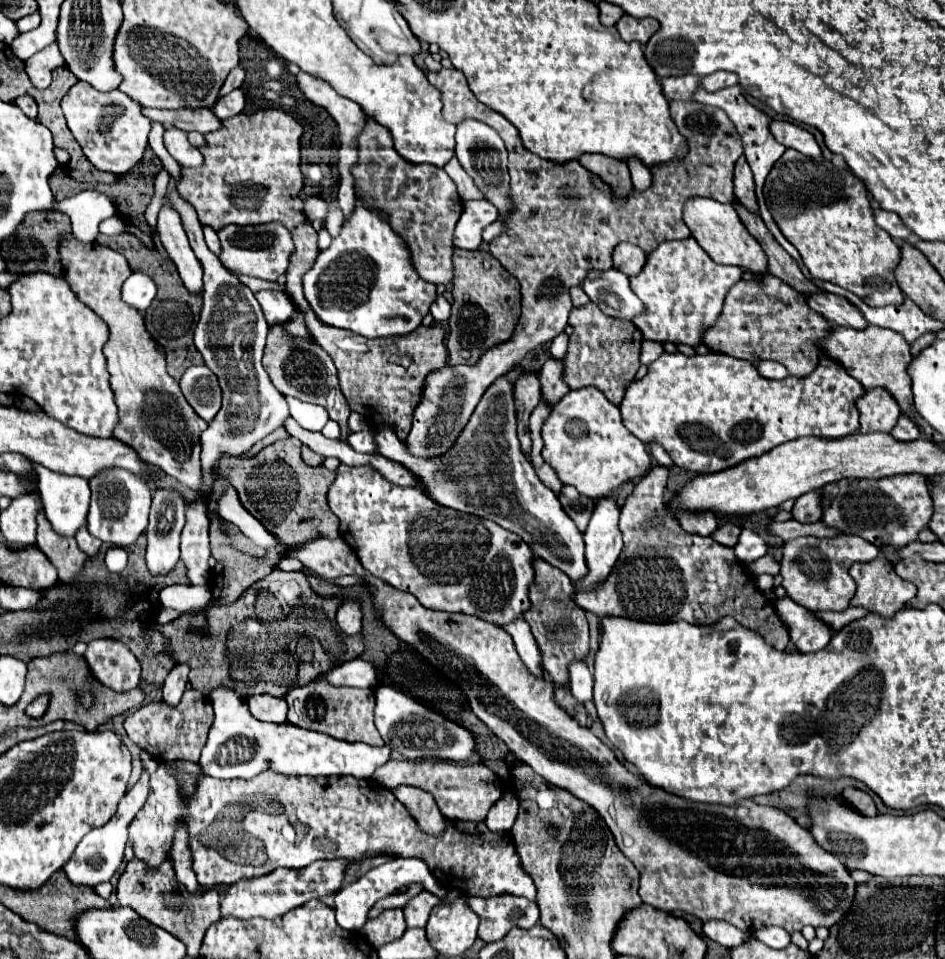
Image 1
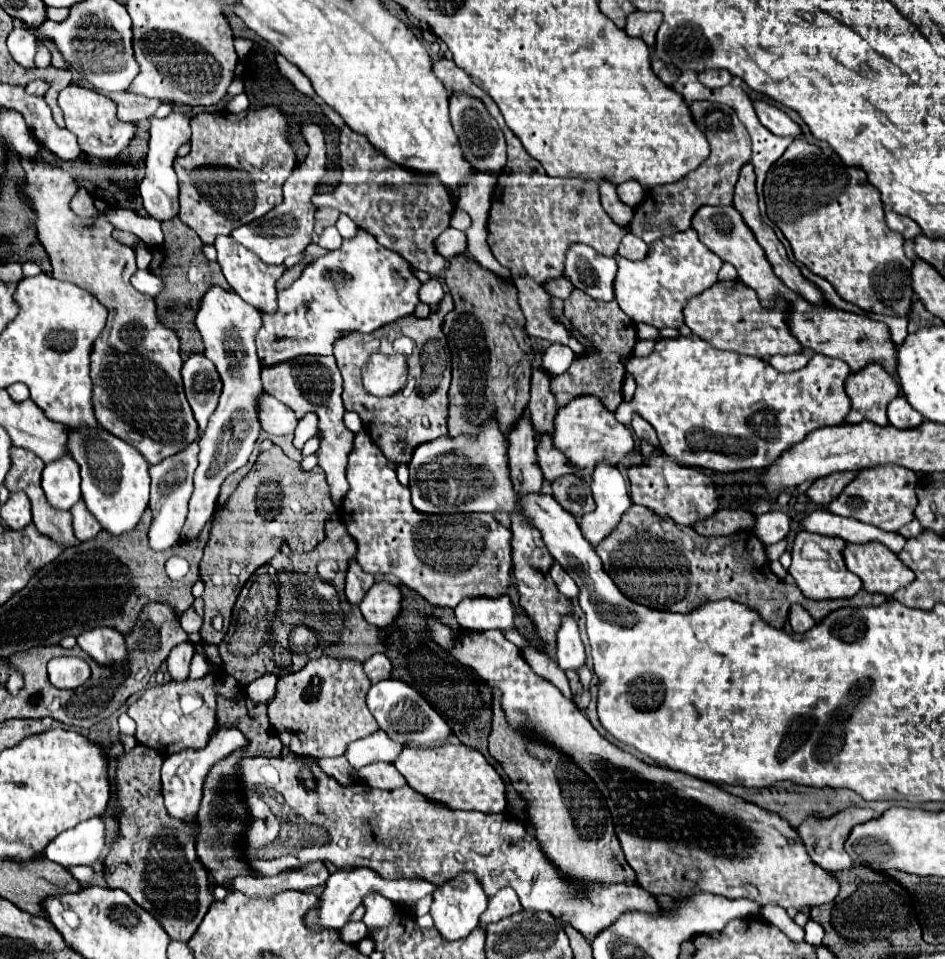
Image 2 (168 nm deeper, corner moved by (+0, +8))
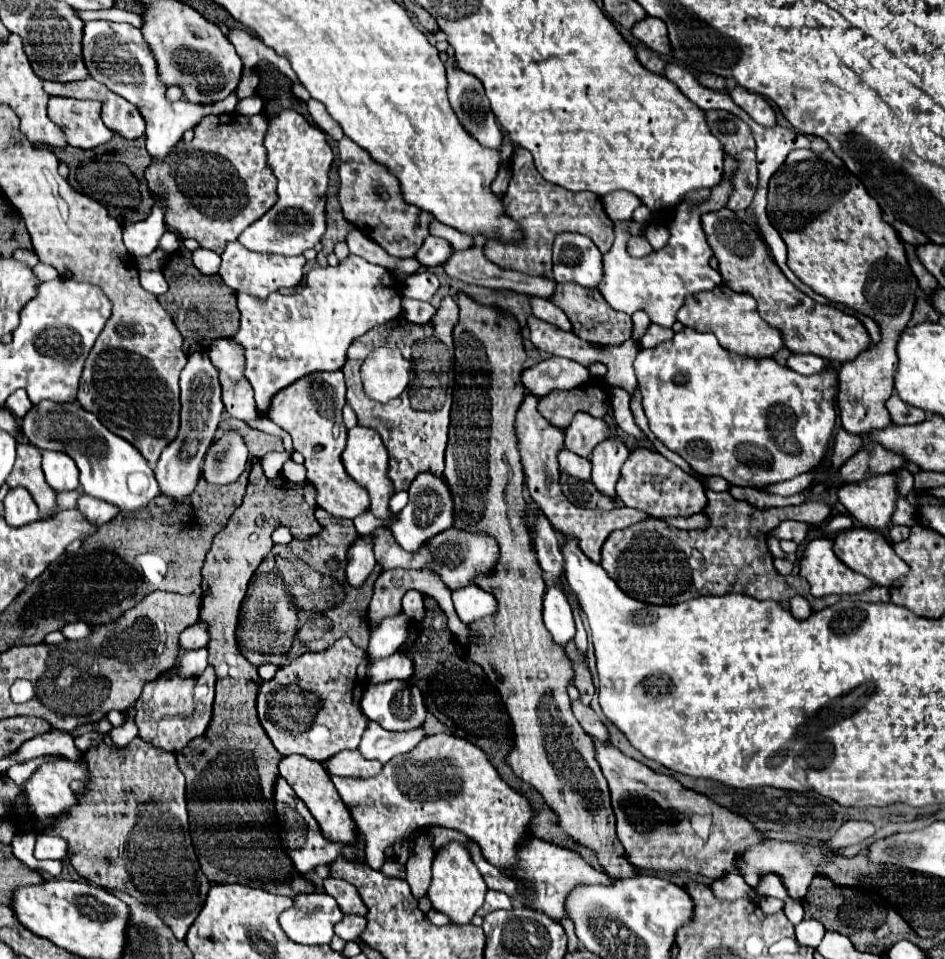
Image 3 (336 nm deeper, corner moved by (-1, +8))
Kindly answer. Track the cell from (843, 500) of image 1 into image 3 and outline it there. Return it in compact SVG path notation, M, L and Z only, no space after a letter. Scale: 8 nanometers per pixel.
M883 473L877 477L869 477L859 483L847 483L839 487L839 501L843 507L869 529L883 531L891 525L891 517L897 507L897 499L901 497L897 491L899 475Z

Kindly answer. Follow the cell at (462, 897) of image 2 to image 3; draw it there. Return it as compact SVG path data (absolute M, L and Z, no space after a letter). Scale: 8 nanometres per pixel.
M459 843L445 845L433 859L433 881L427 891L427 897L433 903L433 909L441 911L451 919L453 925L467 925L475 917L477 909L483 905L487 893L487 885L475 867L471 855Z

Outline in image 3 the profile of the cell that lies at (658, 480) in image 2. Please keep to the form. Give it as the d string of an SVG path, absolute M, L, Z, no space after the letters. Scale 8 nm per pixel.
M647 447L631 451L629 459L621 467L621 477L617 481L617 497L623 505L639 509L657 519L691 517L695 513L701 513L707 505L705 487L701 481L679 469L675 463L667 461L661 453Z

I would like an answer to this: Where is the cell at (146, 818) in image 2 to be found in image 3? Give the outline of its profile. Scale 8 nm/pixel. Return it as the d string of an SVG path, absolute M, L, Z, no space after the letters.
M105 737L97 747L87 749L83 757L87 759L91 773L87 791L85 785L77 781L73 789L75 793L83 793L79 805L67 811L61 821L57 819L41 833L59 835L69 841L69 859L81 877L103 889L117 889L137 901L143 901L143 905L149 905L157 911L157 915L171 927L177 939L185 939L189 925L193 925L197 913L205 905L205 897L211 889L211 883L203 875L197 855L193 851L185 797L185 777L177 767L175 755L145 743L141 737L135 737L125 747L117 747L109 737Z

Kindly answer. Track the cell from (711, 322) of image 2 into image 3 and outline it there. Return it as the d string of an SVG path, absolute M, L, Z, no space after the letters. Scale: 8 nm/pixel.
M719 285L711 291L701 291L701 293L689 295L685 299L683 307L679 309L677 319L685 327L691 327L699 333L715 333L715 337L719 339L723 349L733 351L741 357L755 357L755 359L773 357L779 349L785 347L785 343L781 339L781 331L773 329L759 317L755 299L749 297L747 293L743 293L743 295L733 293L733 289L729 289L727 285Z

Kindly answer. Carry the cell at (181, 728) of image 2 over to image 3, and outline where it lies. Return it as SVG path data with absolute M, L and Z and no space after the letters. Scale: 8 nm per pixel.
M209 665L197 679L195 677L169 677L155 679L143 687L141 697L135 703L137 715L135 723L139 727L139 737L153 747L177 753L185 749L195 737L201 737L213 717L213 699L215 699L215 671Z

